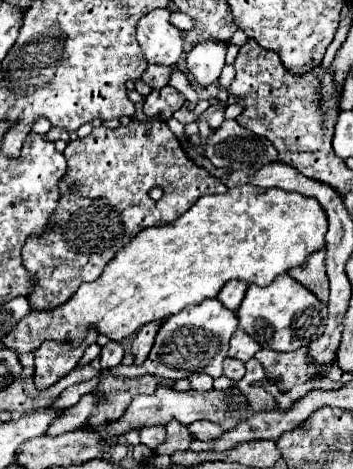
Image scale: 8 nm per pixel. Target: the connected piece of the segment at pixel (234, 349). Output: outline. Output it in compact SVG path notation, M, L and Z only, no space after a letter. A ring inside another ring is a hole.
M236 330L234 336L230 338L228 356L230 358L236 358L240 362L248 362L258 350L260 350L260 344L258 342L254 342L244 330Z

